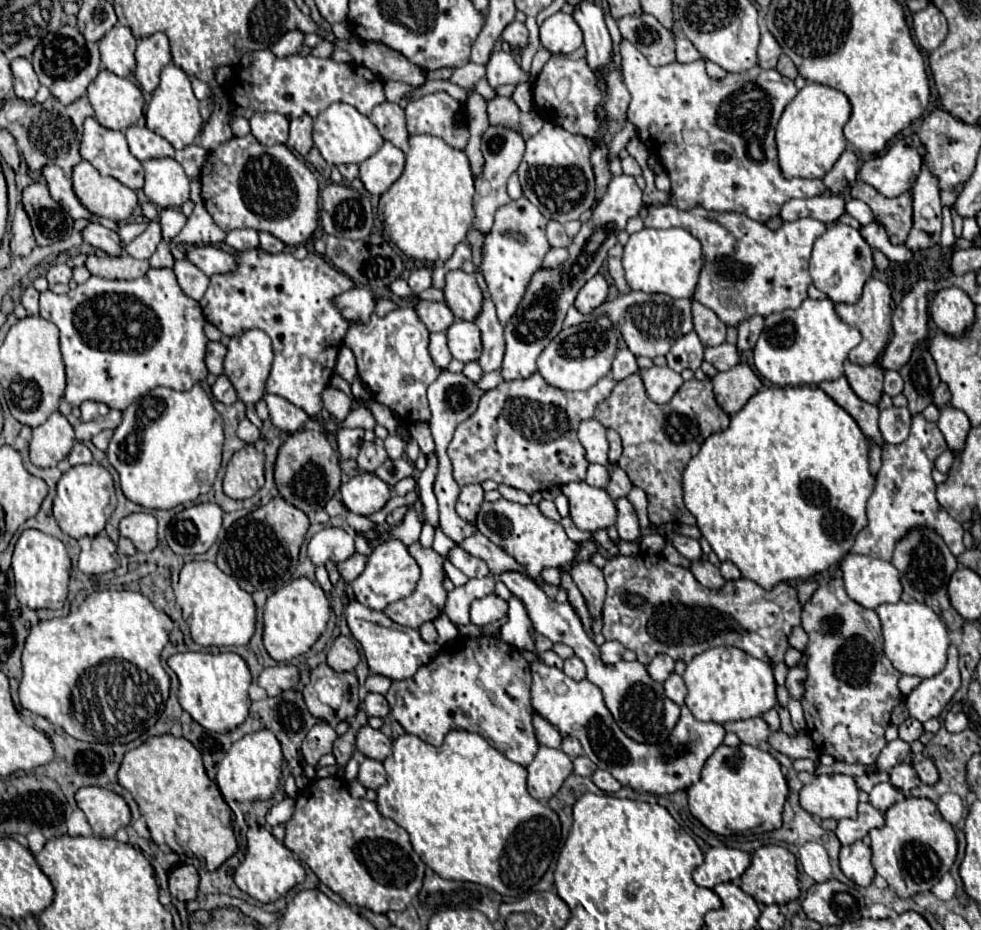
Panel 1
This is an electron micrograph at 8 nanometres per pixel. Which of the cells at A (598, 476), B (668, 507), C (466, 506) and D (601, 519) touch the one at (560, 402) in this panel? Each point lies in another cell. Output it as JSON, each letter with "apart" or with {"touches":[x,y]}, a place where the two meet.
{"A":{"touches":[586,472]},"B":{"touches":[603,399]},"C":{"touches":[471,483]},"D":{"touches":[572,481]}}

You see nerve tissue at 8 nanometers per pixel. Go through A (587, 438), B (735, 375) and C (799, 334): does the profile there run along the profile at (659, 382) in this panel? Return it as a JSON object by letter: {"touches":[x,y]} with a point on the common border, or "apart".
{"A":"apart","B":"apart","C":"apart"}

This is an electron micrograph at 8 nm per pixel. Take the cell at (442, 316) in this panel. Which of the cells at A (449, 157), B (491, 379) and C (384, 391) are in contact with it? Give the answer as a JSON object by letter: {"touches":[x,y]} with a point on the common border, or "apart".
{"A":"apart","B":"apart","C":{"touches":[420,319]}}

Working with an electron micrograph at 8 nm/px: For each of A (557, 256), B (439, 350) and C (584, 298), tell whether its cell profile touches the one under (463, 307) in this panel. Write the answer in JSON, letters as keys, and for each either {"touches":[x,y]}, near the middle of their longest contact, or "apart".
{"A":"apart","B":"apart","C":"apart"}

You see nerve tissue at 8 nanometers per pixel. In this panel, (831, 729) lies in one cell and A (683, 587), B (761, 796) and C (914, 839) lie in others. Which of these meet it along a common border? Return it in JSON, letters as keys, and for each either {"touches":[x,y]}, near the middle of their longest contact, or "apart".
{"A":{"touches":[800,615]},"B":"apart","C":"apart"}

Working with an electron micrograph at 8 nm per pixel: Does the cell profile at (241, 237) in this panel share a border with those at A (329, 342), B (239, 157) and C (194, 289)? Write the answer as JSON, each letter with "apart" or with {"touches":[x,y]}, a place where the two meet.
{"A":{"touches":[245,249]},"B":{"touches":[244,228]},"C":"apart"}

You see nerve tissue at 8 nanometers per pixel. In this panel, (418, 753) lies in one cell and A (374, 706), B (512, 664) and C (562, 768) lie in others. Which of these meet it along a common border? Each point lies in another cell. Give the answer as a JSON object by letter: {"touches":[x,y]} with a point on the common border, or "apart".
{"A":"apart","B":{"touches":[468,731]},"C":{"touches":[528,790]}}

